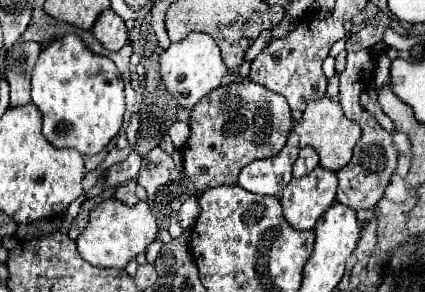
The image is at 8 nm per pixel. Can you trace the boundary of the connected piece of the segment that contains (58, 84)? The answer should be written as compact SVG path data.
M69 33L49 43L31 71L31 100L43 113L43 135L53 147L71 147L81 155L99 153L121 129L125 113L123 79L115 65L91 53L83 39Z

